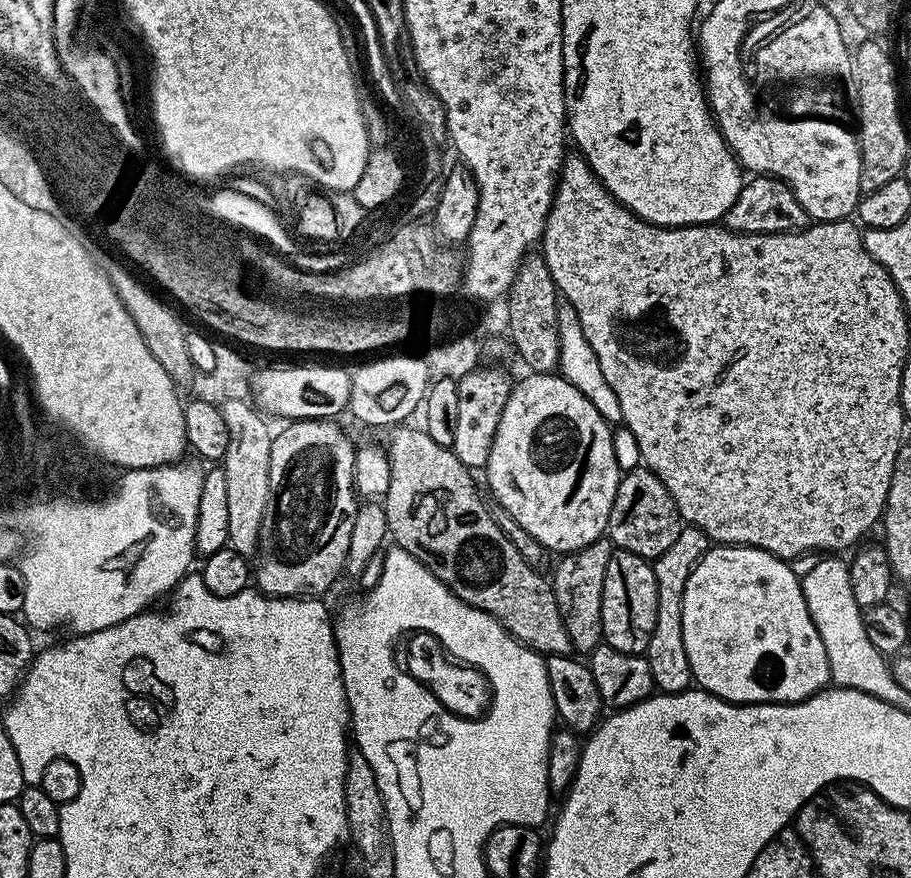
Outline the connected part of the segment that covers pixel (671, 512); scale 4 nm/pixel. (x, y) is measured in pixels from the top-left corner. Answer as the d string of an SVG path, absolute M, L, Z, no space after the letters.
M637 466L623 473L614 494L614 506L610 506L607 539L621 552L638 554L643 560L655 562L670 546L681 543L680 511L666 486L650 469Z

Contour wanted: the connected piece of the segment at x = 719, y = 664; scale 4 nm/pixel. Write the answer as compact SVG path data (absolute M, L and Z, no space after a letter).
M712 546L712 549L696 560L696 569L684 587L684 596L680 599L680 617L682 618L682 642L686 646L686 658L690 658L690 670L693 681L703 691L730 704L797 704L800 700L809 700L817 692L829 687L832 675L830 662L826 658L826 646L822 646L822 638L818 638L818 630L810 618L810 610L806 610L806 598L800 589L801 577L792 573L791 563L781 557L770 554L761 548L745 548L743 546Z

